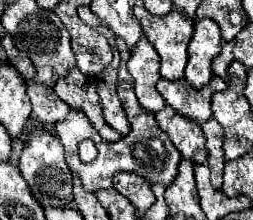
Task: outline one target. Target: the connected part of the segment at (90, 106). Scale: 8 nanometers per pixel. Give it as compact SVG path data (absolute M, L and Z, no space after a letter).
M77 67L67 73L61 81L55 83L53 91L61 101L65 101L71 109L81 109L93 127L99 131L103 141L119 141L121 133L117 133L101 113L101 101L95 91L95 81L89 75L83 75Z

